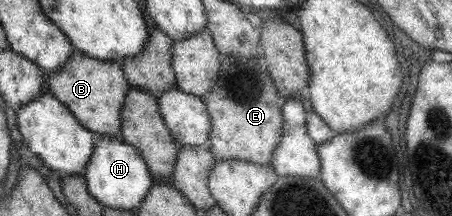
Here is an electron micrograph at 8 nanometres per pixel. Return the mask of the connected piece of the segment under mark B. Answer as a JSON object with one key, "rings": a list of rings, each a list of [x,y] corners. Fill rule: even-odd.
{"rings":[[[77,50],[68,59],[66,65],[59,66],[59,70],[51,72],[47,76],[47,89],[51,95],[56,96],[74,115],[84,128],[90,129],[94,135],[105,134],[115,136],[122,129],[122,107],[126,101],[126,95],[130,91],[130,85],[122,71],[121,64],[111,61],[91,59]]]}

